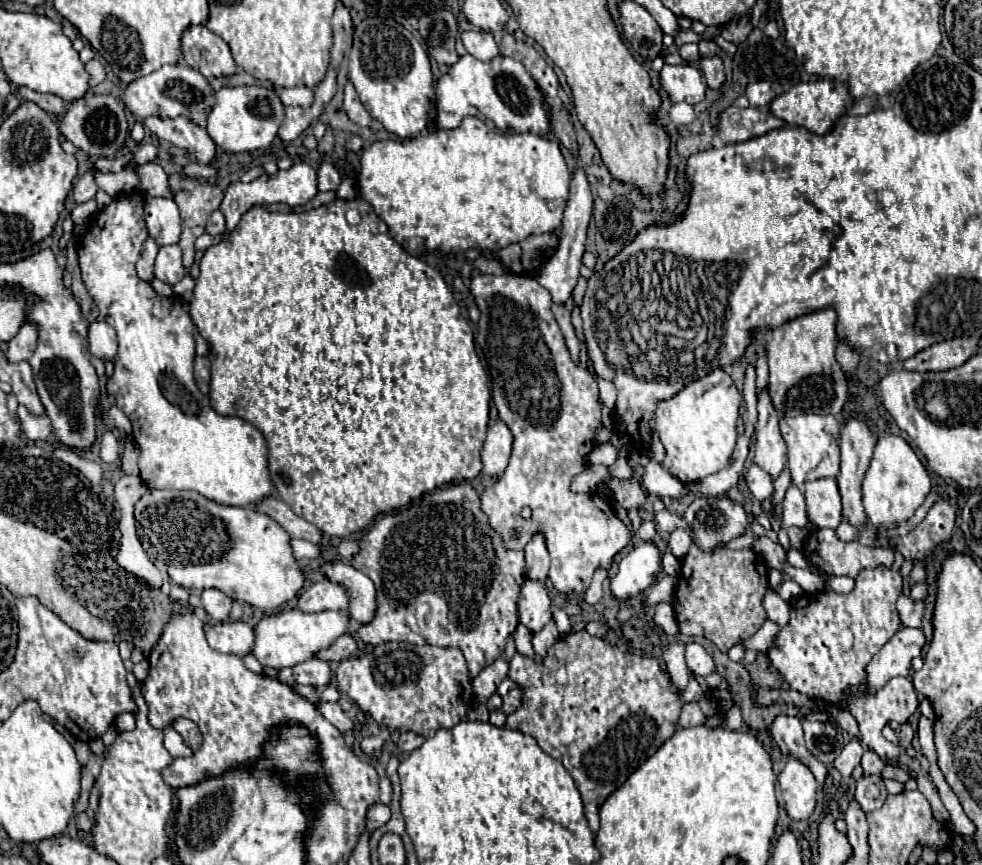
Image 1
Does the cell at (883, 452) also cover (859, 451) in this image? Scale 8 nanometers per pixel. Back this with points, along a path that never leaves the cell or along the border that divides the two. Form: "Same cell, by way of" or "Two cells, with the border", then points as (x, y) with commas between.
Two cells, with the border (869, 524), (862, 503), (861, 486), (866, 471), (870, 466), (873, 457), (873, 450), (876, 446), (878, 437)

